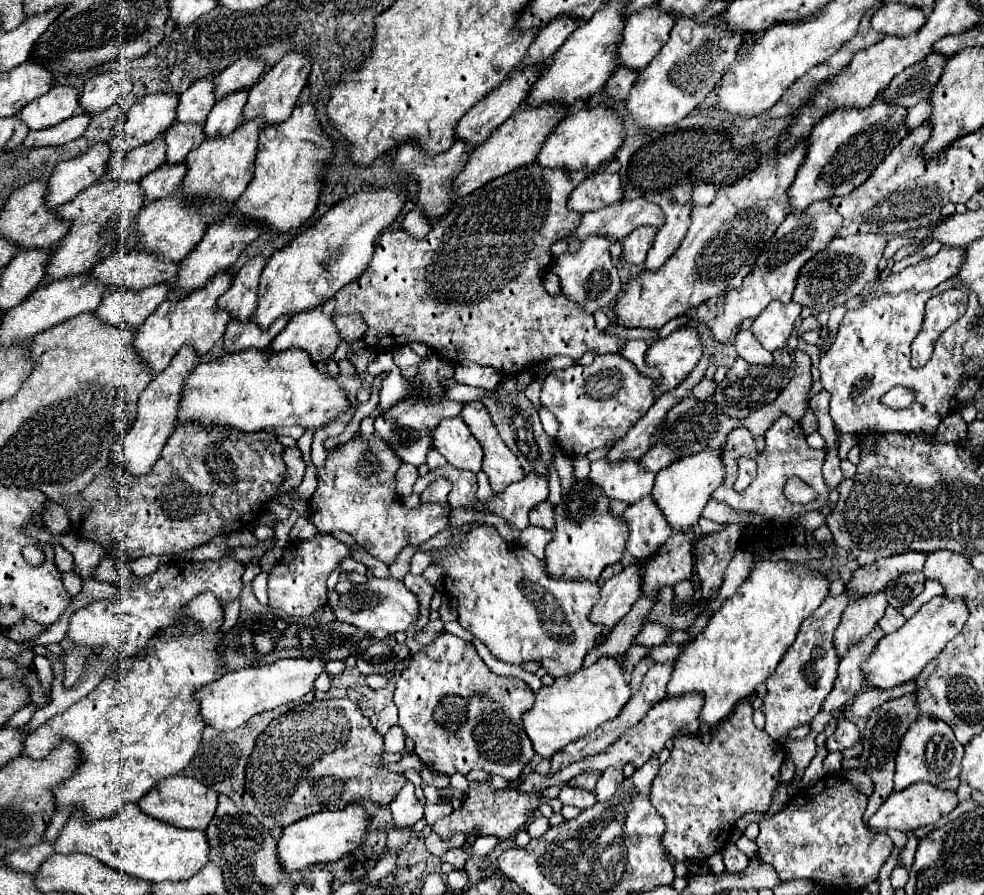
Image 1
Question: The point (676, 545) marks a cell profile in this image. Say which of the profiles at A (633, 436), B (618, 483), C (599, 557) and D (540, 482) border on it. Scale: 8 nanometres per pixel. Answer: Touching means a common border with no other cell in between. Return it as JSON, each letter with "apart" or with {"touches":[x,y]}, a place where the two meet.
{"A":"apart","B":"apart","C":"apart","D":"apart"}

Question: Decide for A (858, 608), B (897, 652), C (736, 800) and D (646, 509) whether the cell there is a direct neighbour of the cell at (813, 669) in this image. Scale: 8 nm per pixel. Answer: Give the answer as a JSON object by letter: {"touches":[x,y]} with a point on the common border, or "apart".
{"A":{"touches":[836,630]},"B":"apart","C":{"touches":[772,737]},"D":"apart"}

